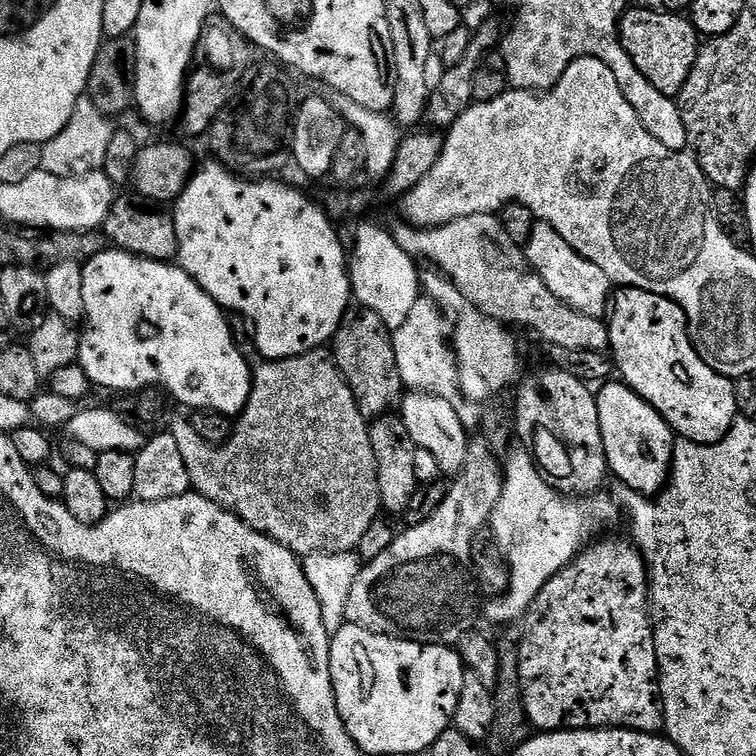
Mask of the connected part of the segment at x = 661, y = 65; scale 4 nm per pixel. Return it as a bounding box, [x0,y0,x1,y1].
[620,7,702,98]

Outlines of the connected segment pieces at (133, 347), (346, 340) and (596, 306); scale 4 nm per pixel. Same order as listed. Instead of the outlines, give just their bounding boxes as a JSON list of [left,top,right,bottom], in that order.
[[78,250,253,418],[330,306,406,418],[526,222,614,317]]

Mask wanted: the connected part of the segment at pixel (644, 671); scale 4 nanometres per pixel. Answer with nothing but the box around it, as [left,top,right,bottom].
[519,539,664,733]

